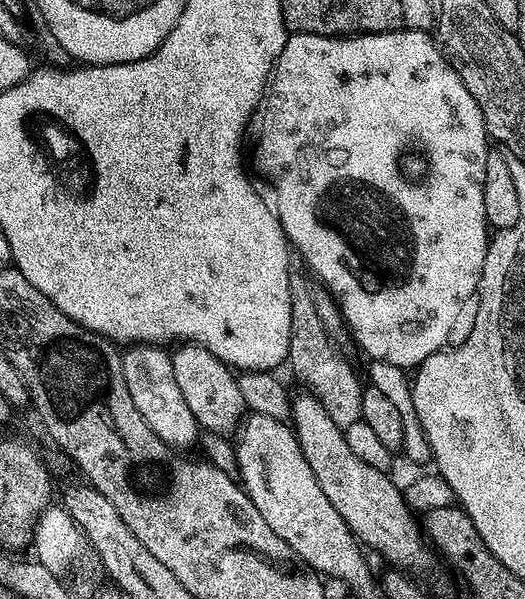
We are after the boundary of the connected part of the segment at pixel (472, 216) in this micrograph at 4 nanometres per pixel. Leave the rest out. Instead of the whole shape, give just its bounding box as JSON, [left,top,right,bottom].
[259,28,491,368]

